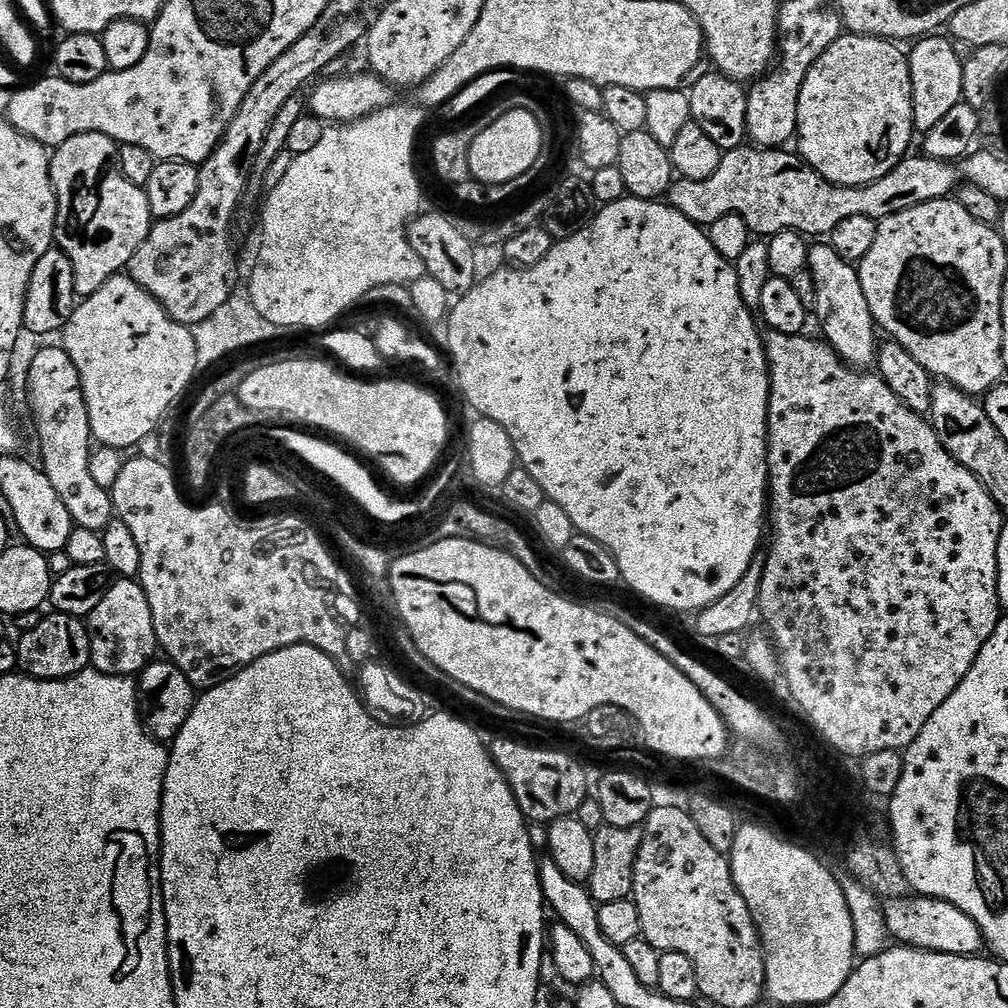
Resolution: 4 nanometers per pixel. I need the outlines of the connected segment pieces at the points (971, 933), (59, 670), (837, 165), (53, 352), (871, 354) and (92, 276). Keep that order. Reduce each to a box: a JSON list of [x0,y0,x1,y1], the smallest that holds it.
[[882,894,985,956],[15,611,91,680],[794,34,914,188],[26,347,114,533],[807,242,878,370],[51,132,154,298]]

